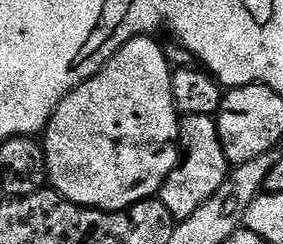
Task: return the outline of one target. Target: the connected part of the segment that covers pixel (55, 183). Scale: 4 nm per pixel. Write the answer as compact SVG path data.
M138 35L106 63L92 79L86 79L63 98L47 122L41 142L50 186L82 207L98 211L124 211L142 199L158 196L160 187L179 163L180 112L171 88L172 66L167 63L163 43L149 35Z

